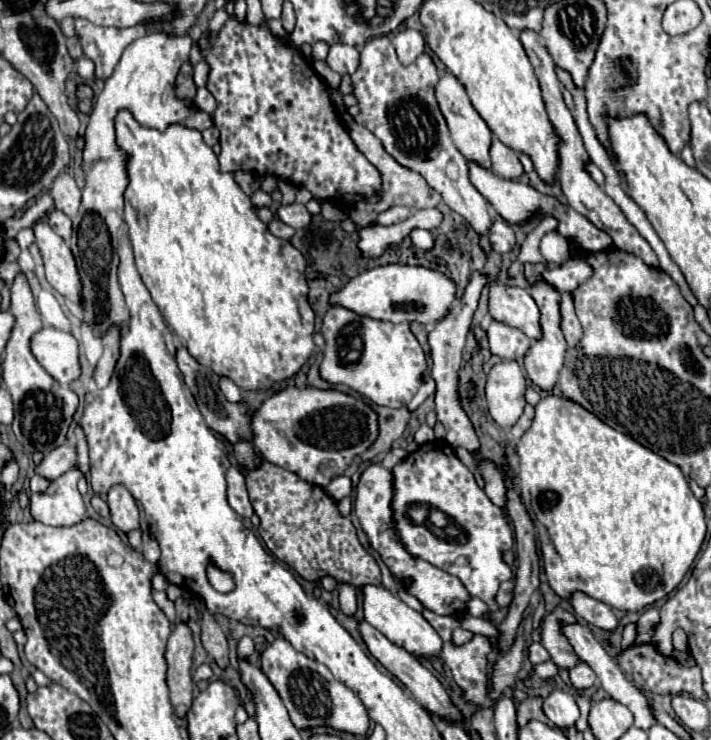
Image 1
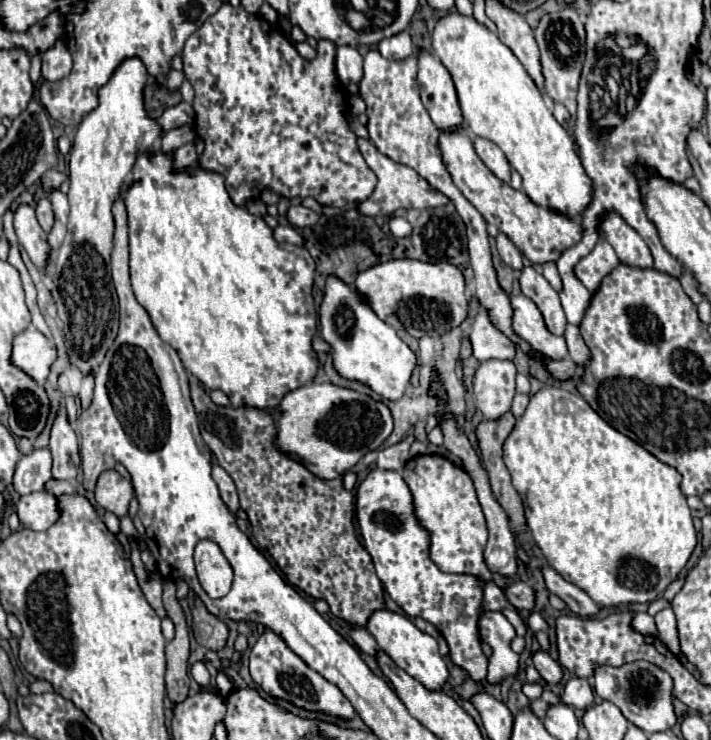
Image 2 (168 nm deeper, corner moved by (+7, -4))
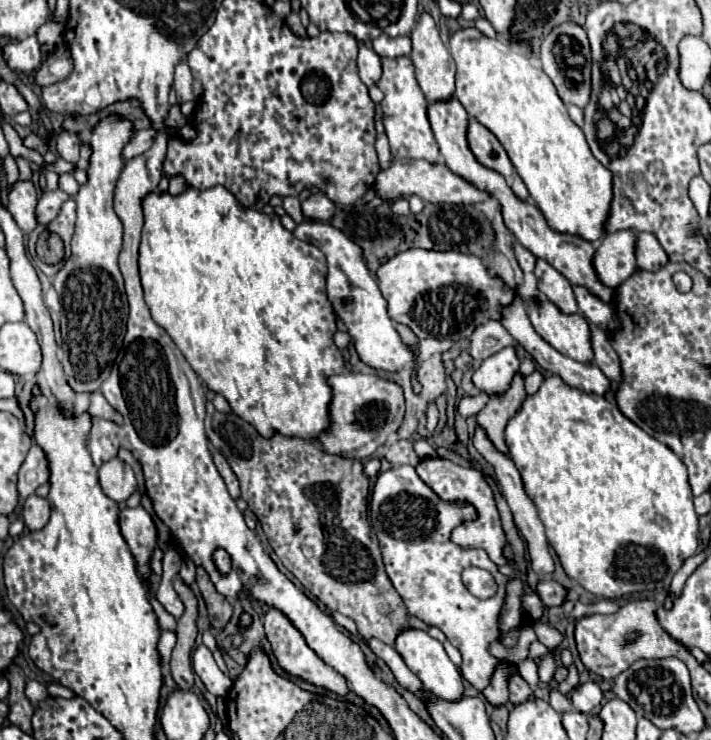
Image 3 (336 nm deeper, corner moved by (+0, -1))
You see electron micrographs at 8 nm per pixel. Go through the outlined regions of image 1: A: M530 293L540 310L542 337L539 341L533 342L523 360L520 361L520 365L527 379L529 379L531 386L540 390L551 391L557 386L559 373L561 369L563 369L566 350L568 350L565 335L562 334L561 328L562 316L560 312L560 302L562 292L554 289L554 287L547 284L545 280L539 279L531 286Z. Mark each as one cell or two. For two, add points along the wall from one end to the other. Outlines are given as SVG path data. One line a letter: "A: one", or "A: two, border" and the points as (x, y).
A: one

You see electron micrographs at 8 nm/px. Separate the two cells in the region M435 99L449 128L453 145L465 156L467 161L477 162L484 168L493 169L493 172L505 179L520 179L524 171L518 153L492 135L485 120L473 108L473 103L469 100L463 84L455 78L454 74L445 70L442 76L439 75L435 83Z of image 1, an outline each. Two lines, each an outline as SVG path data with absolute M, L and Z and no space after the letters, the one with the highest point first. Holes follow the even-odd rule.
M445 70L442 76L439 75L435 83L435 99L449 128L453 145L465 156L467 161L477 162L480 166L491 169L489 150L493 137L492 132L485 120L473 108L467 91L454 74Z
M494 136L492 137L489 157L493 172L505 179L519 180L521 175L524 174L518 153L509 146L505 146L499 138Z

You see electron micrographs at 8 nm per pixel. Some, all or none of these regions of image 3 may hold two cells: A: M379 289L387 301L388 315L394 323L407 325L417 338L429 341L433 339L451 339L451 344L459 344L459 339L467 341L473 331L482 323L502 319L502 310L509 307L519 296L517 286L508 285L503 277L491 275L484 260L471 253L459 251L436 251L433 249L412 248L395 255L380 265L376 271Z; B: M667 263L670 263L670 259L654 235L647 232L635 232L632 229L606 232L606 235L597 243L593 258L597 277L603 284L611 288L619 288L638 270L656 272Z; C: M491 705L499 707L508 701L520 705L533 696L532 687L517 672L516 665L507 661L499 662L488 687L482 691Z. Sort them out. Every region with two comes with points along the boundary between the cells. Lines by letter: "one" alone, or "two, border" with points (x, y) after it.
A: one
B: two, border (638, 232), (635, 245), (635, 259), (638, 269)
C: two, border (516, 671), (507, 679), (509, 700)

